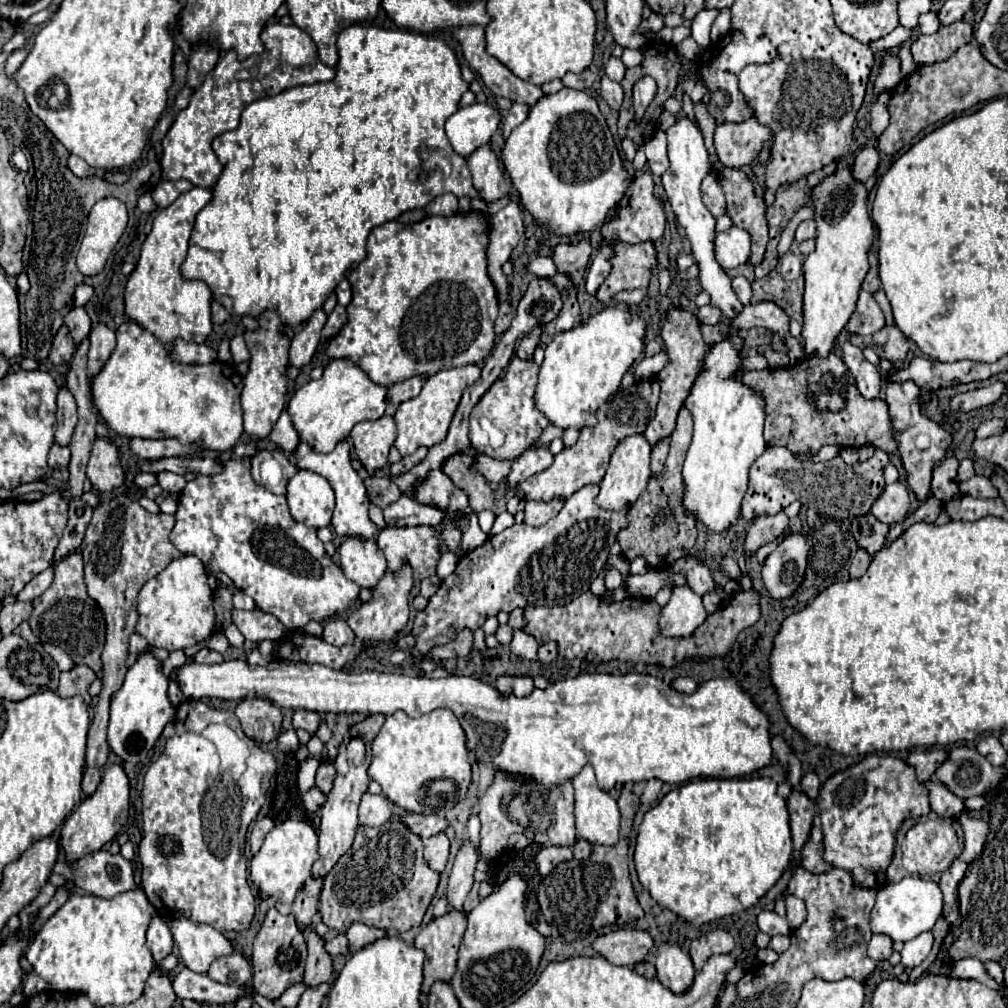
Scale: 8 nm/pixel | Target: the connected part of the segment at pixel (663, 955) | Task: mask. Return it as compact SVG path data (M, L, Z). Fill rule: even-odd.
M662 945L654 959L660 983L672 993L686 993L694 981L692 959L676 945Z

